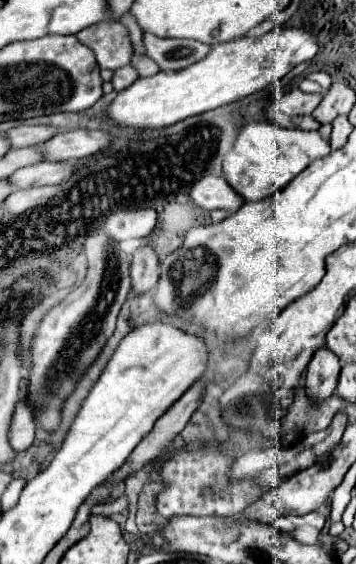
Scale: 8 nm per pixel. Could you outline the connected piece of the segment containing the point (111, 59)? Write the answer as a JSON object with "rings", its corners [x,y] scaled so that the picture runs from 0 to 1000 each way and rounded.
{"rings":[[[298,37],[242,48],[213,66],[225,76],[236,76],[270,94],[275,115],[287,122],[326,126],[365,112],[365,98],[371,98],[365,62],[354,48],[343,48],[343,41],[331,37]]]}

